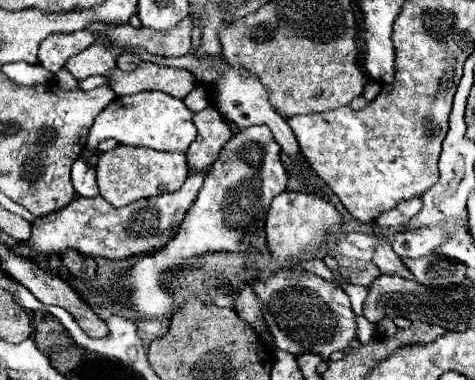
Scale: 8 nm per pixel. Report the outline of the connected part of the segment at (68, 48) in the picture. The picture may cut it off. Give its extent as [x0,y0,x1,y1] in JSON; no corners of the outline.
[39,29,99,73]

